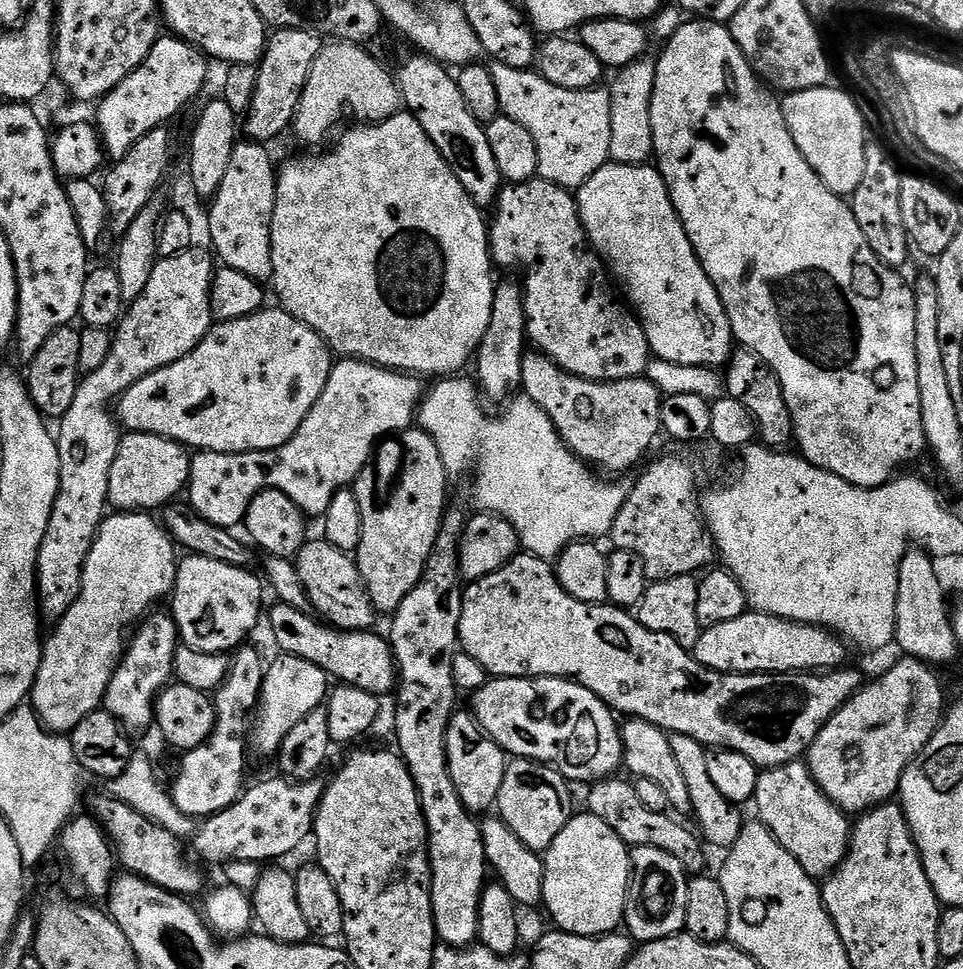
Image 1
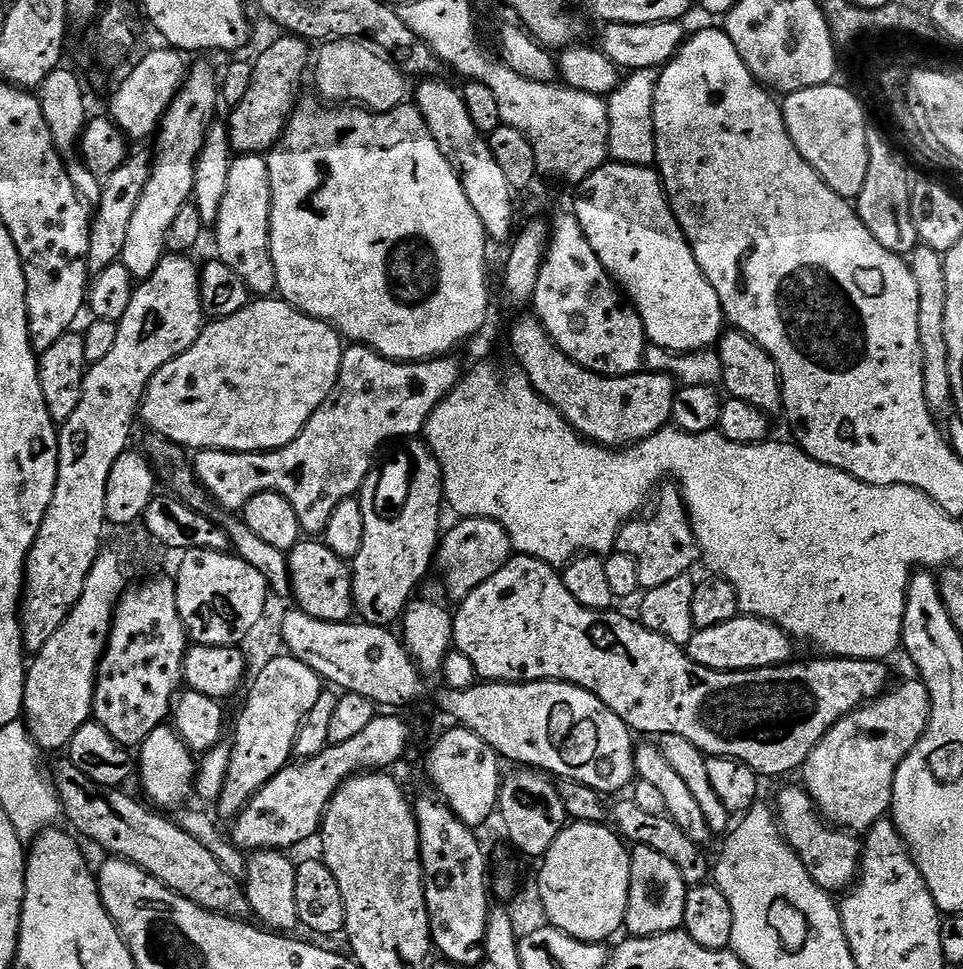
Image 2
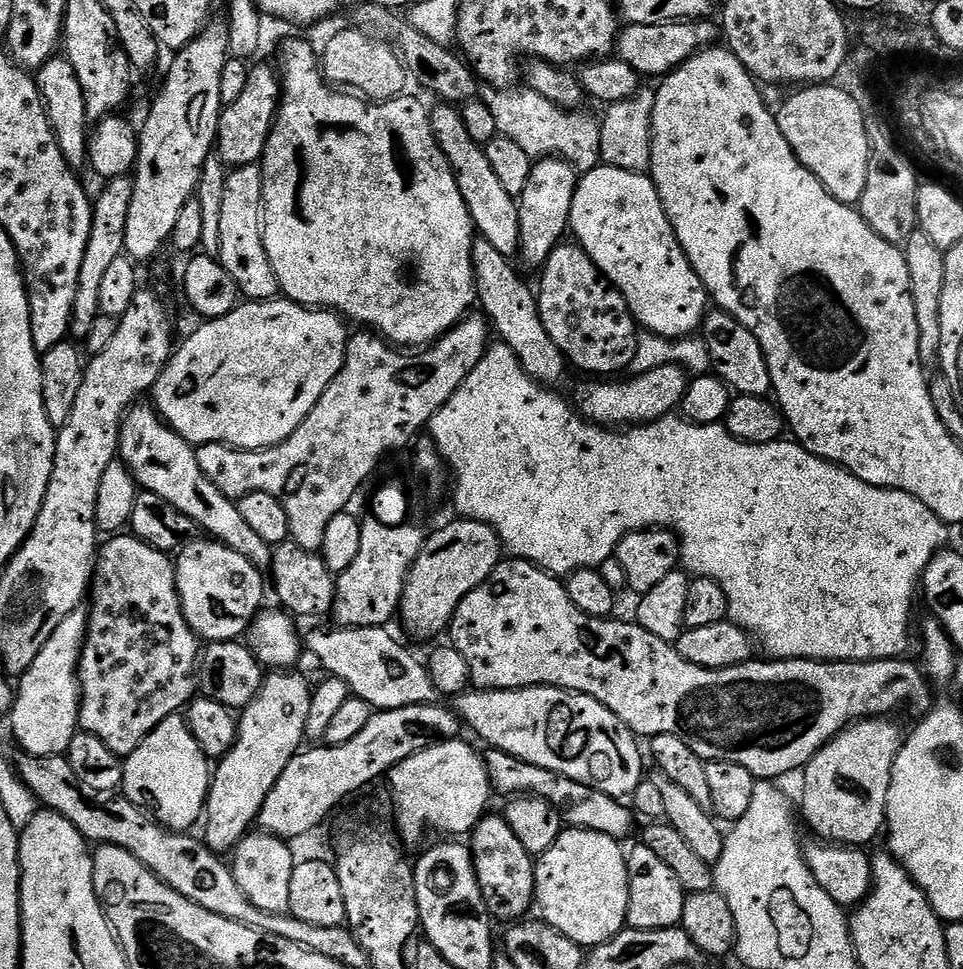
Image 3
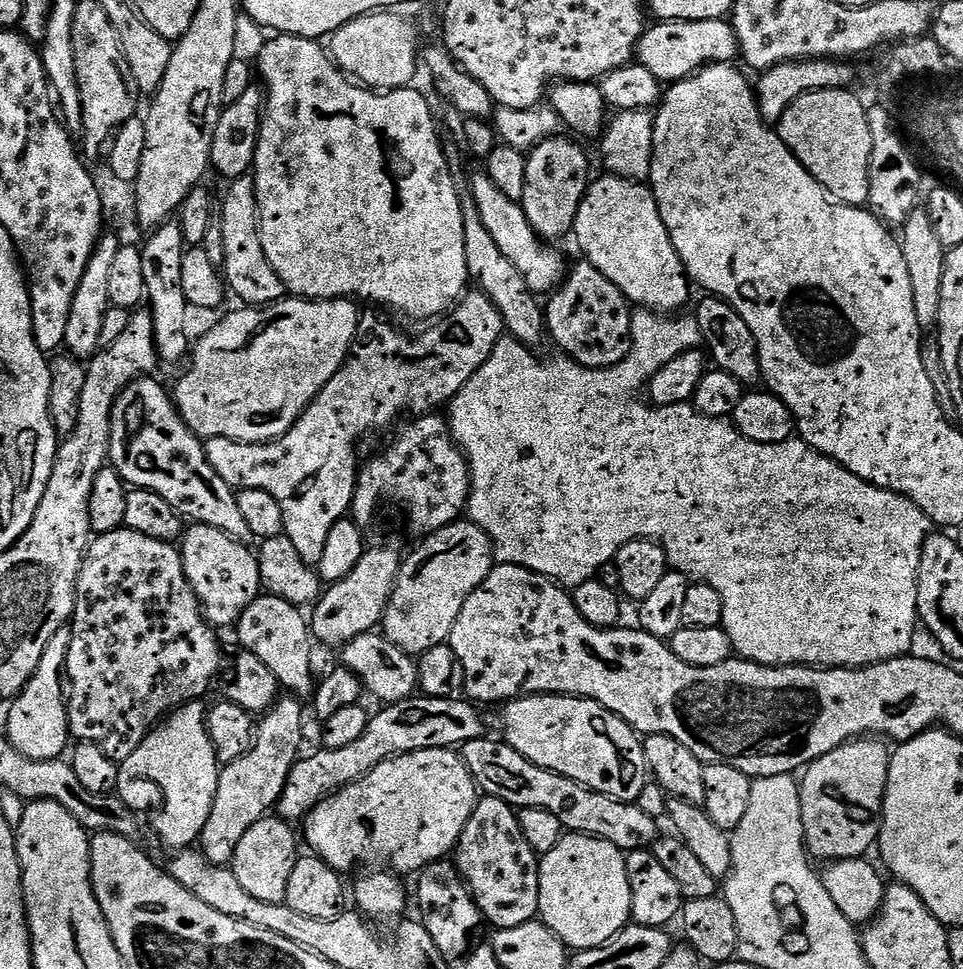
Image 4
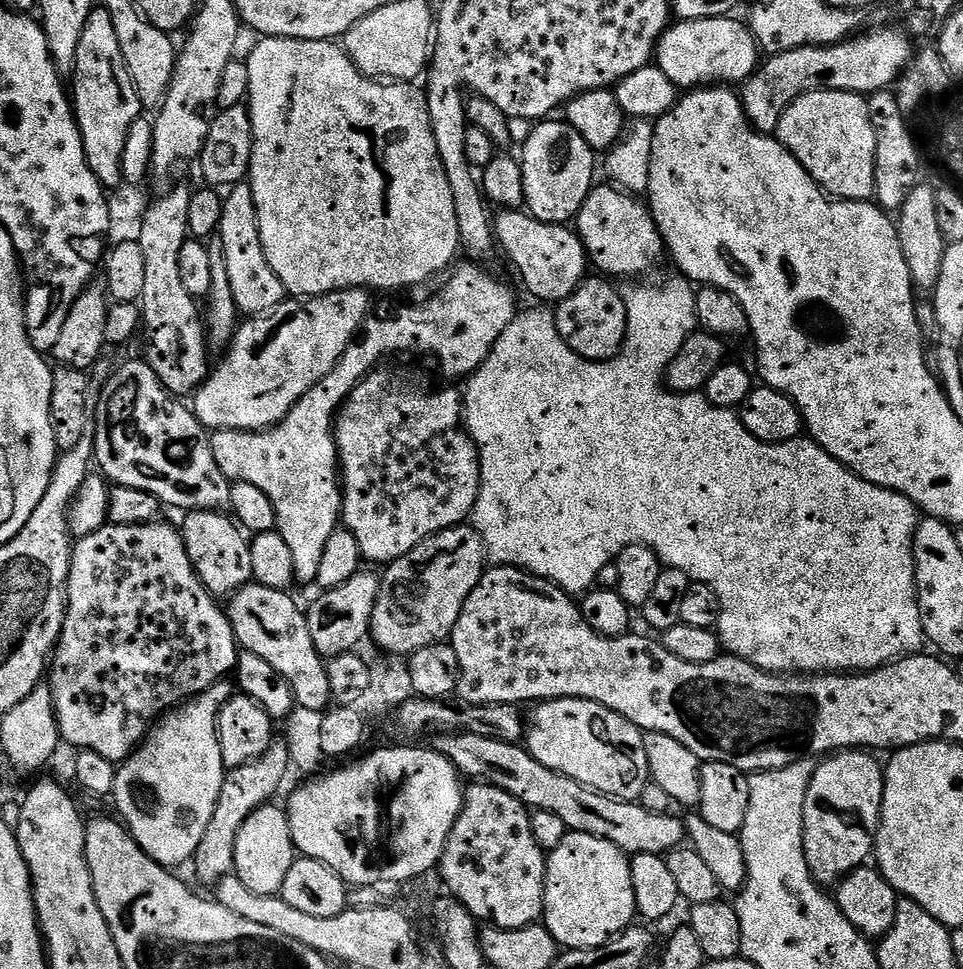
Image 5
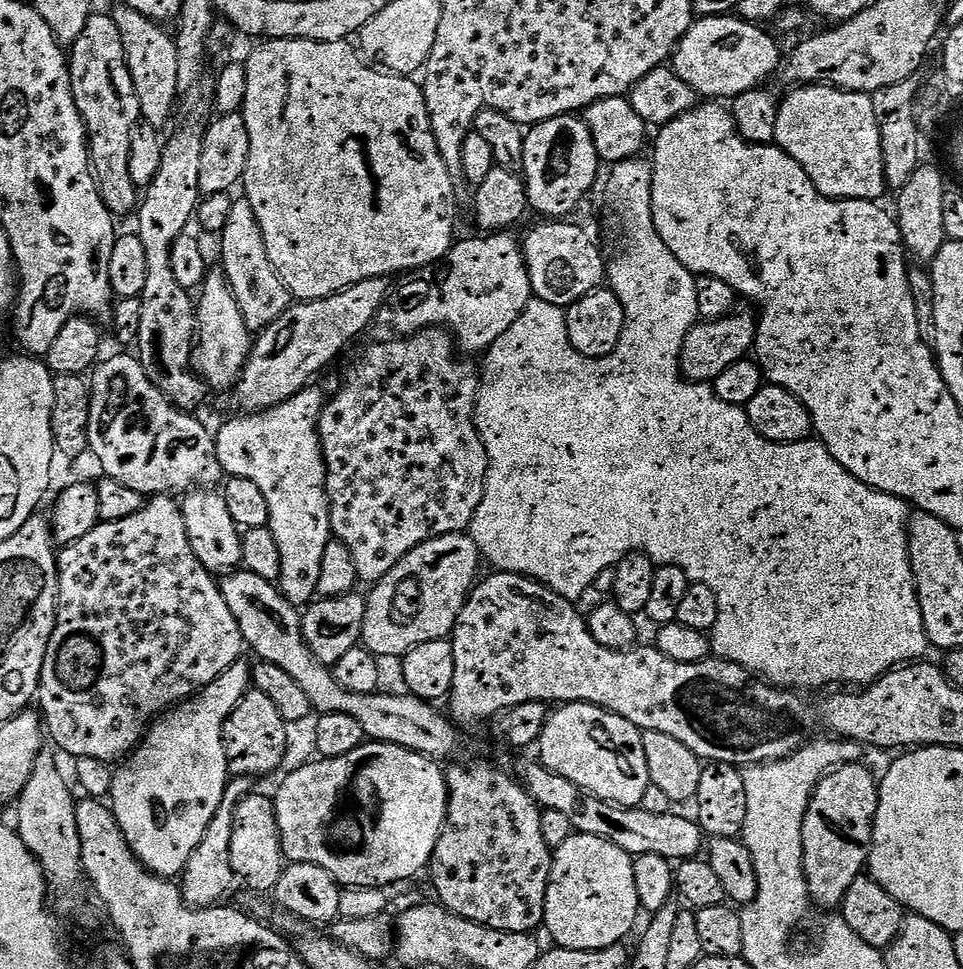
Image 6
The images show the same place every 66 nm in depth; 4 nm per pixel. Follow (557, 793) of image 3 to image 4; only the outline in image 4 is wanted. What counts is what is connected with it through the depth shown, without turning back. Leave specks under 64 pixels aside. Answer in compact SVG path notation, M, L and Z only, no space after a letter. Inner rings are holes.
M492 739L467 740L462 745L464 764L483 795L502 798L502 802L517 810L522 808L550 810L550 814L554 814L554 818L558 818L569 833L597 836L625 854L651 849L656 843L658 822L650 818L650 814L643 812L636 803L614 800L611 796L595 792L585 784L579 784L576 780L530 762L503 739Z

